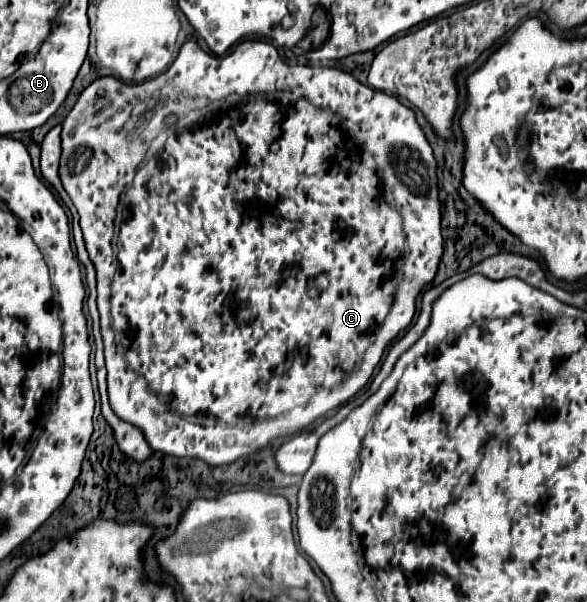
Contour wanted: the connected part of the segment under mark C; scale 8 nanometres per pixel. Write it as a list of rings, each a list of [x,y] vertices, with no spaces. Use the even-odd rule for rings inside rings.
[[[246,40],[236,44],[224,56],[212,56],[204,52],[196,42],[186,42],[180,48],[174,64],[166,72],[148,82],[124,84],[112,76],[94,80],[88,88],[84,88],[78,102],[74,104],[74,108],[62,124],[60,178],[64,190],[68,192],[70,200],[74,202],[80,214],[80,228],[84,232],[86,250],[96,270],[97,308],[104,343],[107,390],[112,410],[122,420],[136,424],[144,432],[146,442],[152,450],[172,454],[178,458],[200,458],[210,466],[230,464],[242,456],[248,456],[264,448],[270,440],[294,434],[306,428],[308,422],[314,422],[318,416],[326,414],[328,410],[348,402],[370,380],[388,342],[392,342],[402,330],[406,330],[406,326],[410,326],[416,314],[416,296],[426,288],[426,284],[432,282],[438,270],[438,262],[442,258],[442,214],[438,202],[436,160],[422,128],[414,118],[414,112],[400,104],[394,96],[372,90],[356,82],[350,74],[342,70],[324,66],[286,64],[270,42]],[[234,94],[236,100],[228,104],[226,112],[220,112],[220,100],[226,100]],[[164,127],[166,131],[169,128],[188,130],[174,132],[162,145],[159,143],[159,134]],[[192,130],[198,130],[198,138],[202,138],[200,144],[196,144],[198,148],[192,146]],[[154,144],[163,148],[159,153],[159,159],[165,164],[158,164],[158,170],[146,180],[142,194],[132,194],[130,186],[136,176],[136,170]],[[182,154],[192,154],[192,174],[182,174],[178,170]],[[122,192],[122,222],[116,240],[120,248],[114,250],[114,216]],[[402,252],[406,252],[406,260],[402,264],[404,278],[400,284],[396,284],[394,294],[392,260],[396,266],[396,260]],[[376,340],[378,352],[374,356],[374,362],[366,364],[366,350]]]

